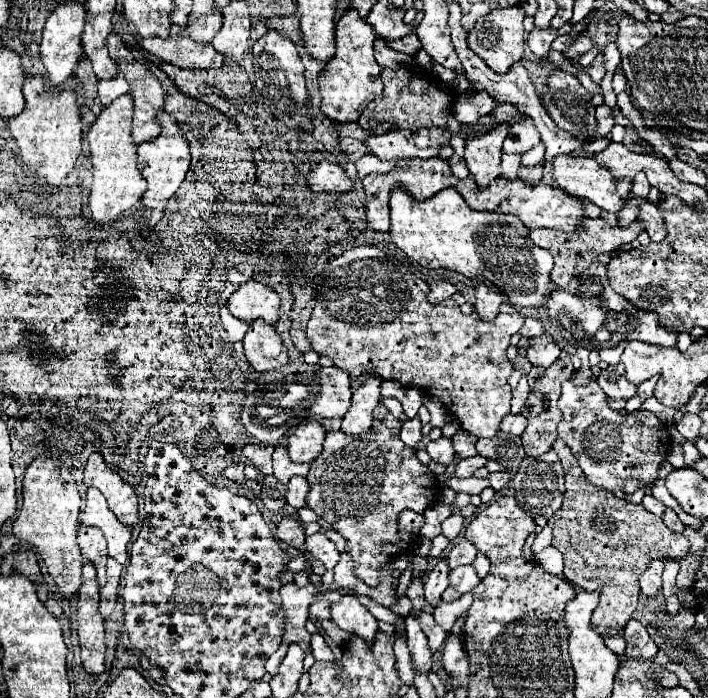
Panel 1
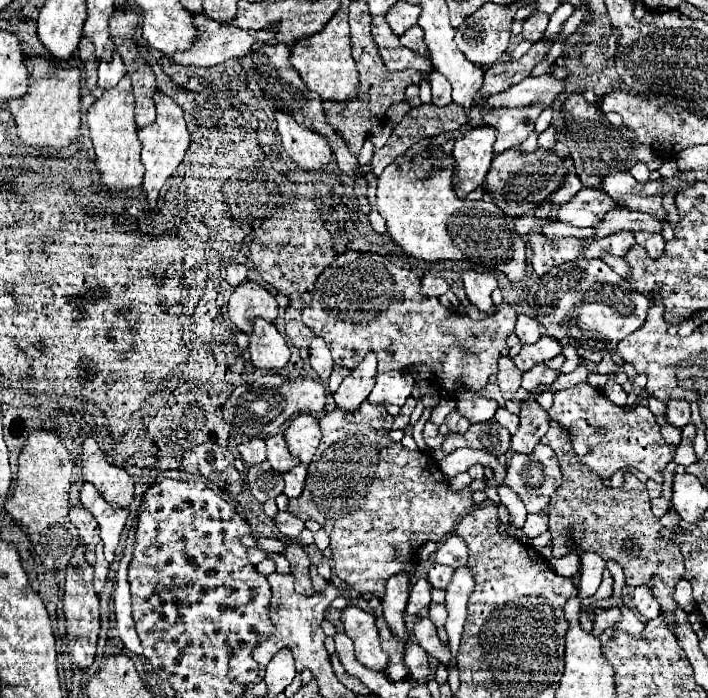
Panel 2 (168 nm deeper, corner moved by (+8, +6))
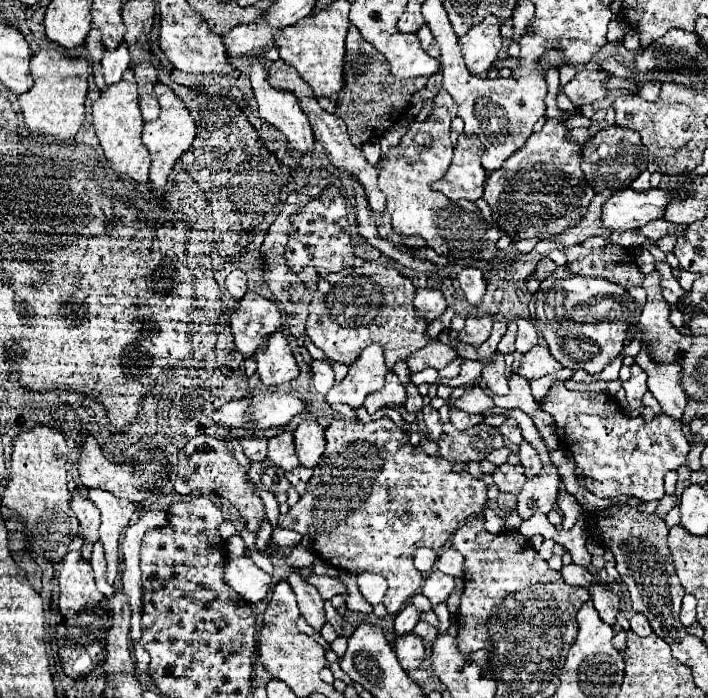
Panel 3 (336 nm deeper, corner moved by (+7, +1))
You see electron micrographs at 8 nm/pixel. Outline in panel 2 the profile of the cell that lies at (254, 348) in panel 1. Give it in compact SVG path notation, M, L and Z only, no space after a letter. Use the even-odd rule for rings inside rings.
M265 319L253 321L249 351L253 365L261 369L281 369L291 357L283 335L275 329L273 323Z

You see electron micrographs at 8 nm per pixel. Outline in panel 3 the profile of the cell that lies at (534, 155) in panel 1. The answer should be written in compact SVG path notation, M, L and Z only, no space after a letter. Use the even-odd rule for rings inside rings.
M562 85L559 87L558 97L557 97L557 106L562 111L568 111L573 115L579 113L579 109L574 106L574 104L569 100L569 98L563 93Z

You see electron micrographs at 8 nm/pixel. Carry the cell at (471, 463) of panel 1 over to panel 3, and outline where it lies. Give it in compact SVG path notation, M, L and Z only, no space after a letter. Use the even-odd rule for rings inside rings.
M502 446L502 448L494 450L494 452L490 452L490 456L488 456L486 460L490 460L490 462L496 464L496 466L500 466L500 464L506 464L506 462L508 462L508 456L510 456L510 448Z

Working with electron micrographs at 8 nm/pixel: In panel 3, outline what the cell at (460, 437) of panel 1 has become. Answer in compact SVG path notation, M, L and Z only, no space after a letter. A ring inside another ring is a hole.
M450 406L450 422L458 428L458 430L466 430L472 428L476 424L480 424L484 420L482 414L468 414L456 406Z

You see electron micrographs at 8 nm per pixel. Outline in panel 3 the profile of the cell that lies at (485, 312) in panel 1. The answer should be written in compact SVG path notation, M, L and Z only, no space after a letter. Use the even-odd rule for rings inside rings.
M464 268L456 278L460 282L460 288L466 294L466 300L470 304L480 304L484 292L486 292L482 270L480 268Z

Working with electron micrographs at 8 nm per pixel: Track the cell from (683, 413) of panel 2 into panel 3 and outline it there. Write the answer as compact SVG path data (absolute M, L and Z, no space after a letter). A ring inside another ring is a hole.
M642 350L634 362L646 370L648 374L648 390L654 394L658 404L662 406L662 412L672 418L682 418L684 406L686 406L686 392L682 388L682 366L680 364L660 364L652 362L650 356Z

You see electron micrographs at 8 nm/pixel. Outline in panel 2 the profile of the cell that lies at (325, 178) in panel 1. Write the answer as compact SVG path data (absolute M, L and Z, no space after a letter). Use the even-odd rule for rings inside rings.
M277 111L275 123L277 135L281 135L281 147L285 147L301 171L331 171L337 167L333 151L323 136L297 125L293 117L285 115L283 111Z

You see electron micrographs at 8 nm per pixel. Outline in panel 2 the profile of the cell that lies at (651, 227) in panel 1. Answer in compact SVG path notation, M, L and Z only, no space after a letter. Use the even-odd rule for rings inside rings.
M639 231L639 233L635 233L635 237L637 237L637 243L643 245L649 251L649 257L659 257L663 253L665 241L663 241L661 235L647 233L647 231Z

